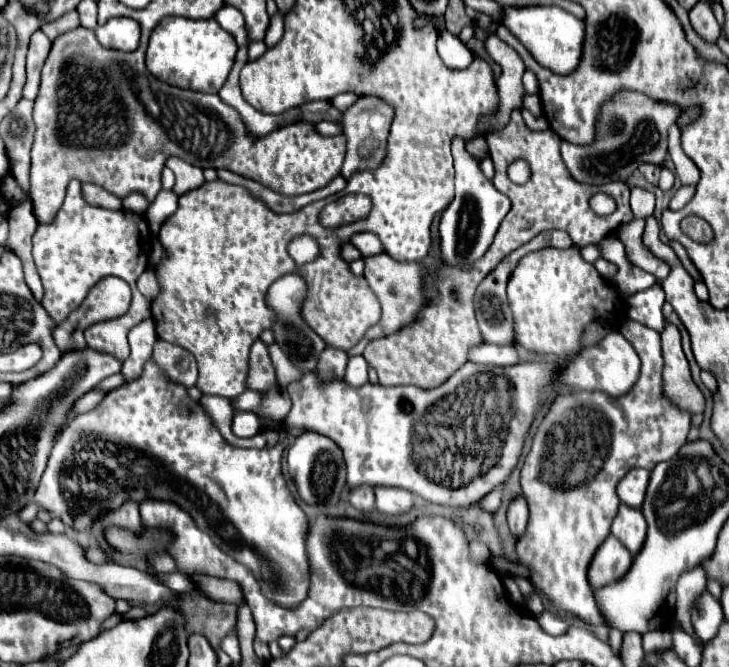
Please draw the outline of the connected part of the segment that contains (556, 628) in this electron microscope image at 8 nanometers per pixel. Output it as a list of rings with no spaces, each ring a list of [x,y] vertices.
[[[542,613],[542,615],[536,615],[534,617],[538,623],[540,623],[540,627],[546,631],[546,633],[550,633],[550,635],[560,635],[560,633],[564,633],[566,629],[568,629],[568,623],[564,623],[562,619],[558,619],[556,615],[552,615],[552,613]]]

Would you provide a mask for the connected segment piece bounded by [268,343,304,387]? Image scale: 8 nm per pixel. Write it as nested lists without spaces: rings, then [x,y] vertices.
[[[272,343],[272,345],[268,347],[268,351],[270,351],[270,355],[272,355],[272,363],[274,363],[274,367],[276,367],[276,377],[278,377],[278,385],[280,385],[280,387],[286,387],[288,383],[298,381],[298,379],[304,375],[304,371],[296,369],[296,365],[292,363],[292,359],[282,351],[280,345]]]

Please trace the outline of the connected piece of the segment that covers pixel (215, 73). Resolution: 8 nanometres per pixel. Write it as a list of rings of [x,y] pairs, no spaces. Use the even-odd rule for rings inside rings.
[[[164,17],[158,27],[150,35],[148,51],[146,51],[146,67],[148,71],[168,85],[176,85],[180,89],[192,89],[200,93],[218,93],[218,89],[206,87],[222,87],[236,55],[236,43],[230,33],[226,33],[214,19],[186,19],[186,17]]]

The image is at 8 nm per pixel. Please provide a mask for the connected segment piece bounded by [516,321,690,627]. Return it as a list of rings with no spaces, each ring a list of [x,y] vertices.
[[[627,321],[620,328],[620,333],[636,349],[642,371],[640,379],[622,397],[622,405],[616,405],[604,393],[572,393],[562,395],[552,405],[548,417],[540,423],[534,439],[534,447],[526,457],[522,467],[522,493],[530,507],[530,519],[526,533],[516,539],[516,553],[518,561],[528,567],[530,581],[536,585],[538,591],[546,593],[548,599],[562,611],[570,611],[584,619],[592,627],[610,627],[608,619],[600,611],[596,603],[594,589],[588,581],[588,567],[610,533],[610,523],[618,511],[620,501],[616,499],[616,483],[634,467],[652,469],[660,461],[672,459],[676,451],[686,443],[686,435],[690,429],[690,415],[686,411],[676,409],[668,399],[662,395],[662,351],[660,351],[660,335],[644,327],[636,321]]]

